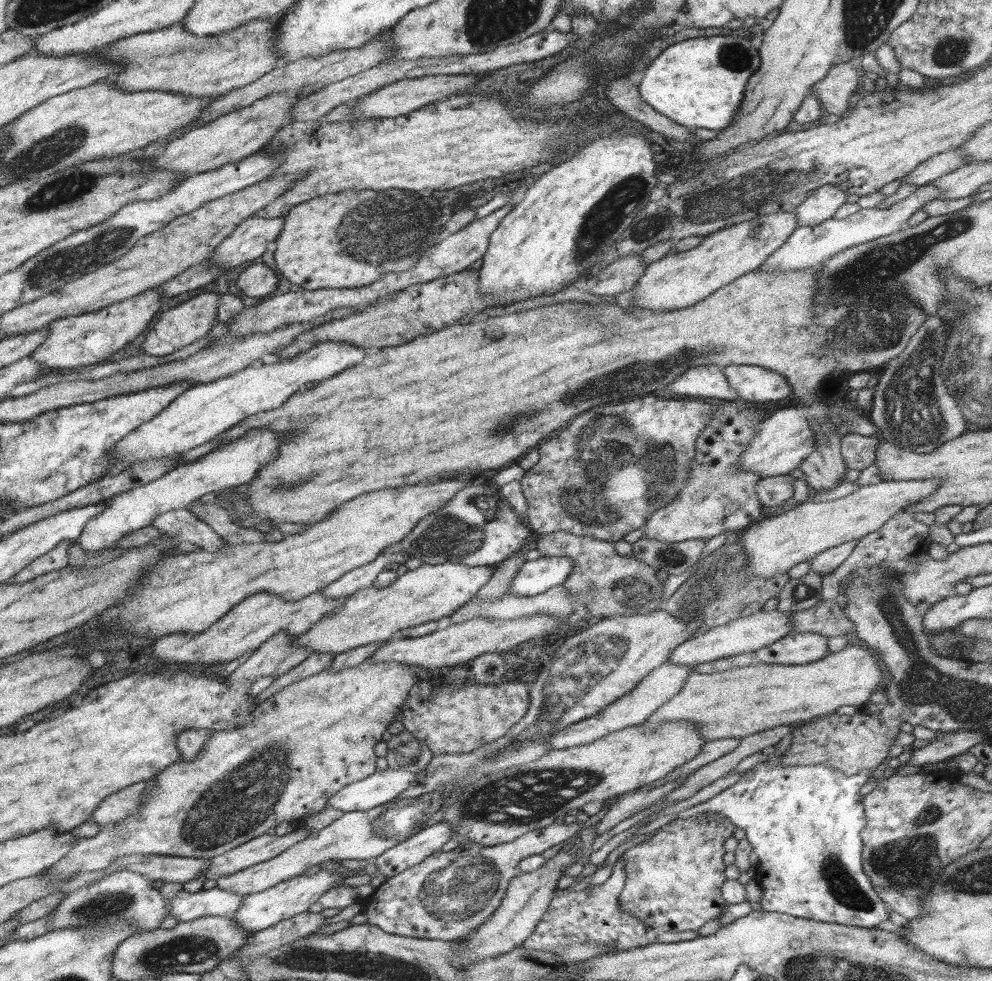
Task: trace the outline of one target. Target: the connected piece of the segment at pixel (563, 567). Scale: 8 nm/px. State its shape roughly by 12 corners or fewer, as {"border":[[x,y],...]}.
{"border":[[567,556],[527,560],[508,594],[542,594],[563,584],[572,569]]}

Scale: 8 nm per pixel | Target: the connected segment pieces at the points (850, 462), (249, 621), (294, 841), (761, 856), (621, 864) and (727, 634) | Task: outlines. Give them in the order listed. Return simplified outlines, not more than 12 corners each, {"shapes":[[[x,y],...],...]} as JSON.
{"shapes":[[[849,432],[841,437],[848,470],[863,471],[875,460],[880,437]],[[259,592],[192,635],[160,636],[164,664],[230,662],[277,632],[296,638],[346,598]],[[311,832],[268,833],[207,859],[203,876],[243,871],[298,845]],[[764,761],[682,819],[728,817],[765,911],[874,929],[860,788]],[[625,862],[603,884],[557,887],[521,946],[591,941],[622,952],[658,931],[620,907]],[[760,610],[678,645],[670,662],[755,652],[793,632],[793,612]]]}

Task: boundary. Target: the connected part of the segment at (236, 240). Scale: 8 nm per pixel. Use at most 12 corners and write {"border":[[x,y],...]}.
{"border":[[249,217],[206,264],[224,273],[257,262],[282,217]]}

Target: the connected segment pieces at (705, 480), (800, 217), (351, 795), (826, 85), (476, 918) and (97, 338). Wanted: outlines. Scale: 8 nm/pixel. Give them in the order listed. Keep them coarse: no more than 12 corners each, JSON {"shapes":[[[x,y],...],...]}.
{"shapes":[[[723,401],[695,440],[690,478],[643,526],[662,542],[760,520],[758,476],[736,470],[762,410]],[[832,185],[794,210],[798,228],[832,219],[847,195]],[[375,772],[328,799],[350,813],[386,806],[416,772]],[[859,60],[833,66],[812,93],[835,120],[861,90]],[[579,832],[460,841],[362,901],[388,934],[458,941],[496,910],[518,862]],[[156,289],[48,325],[48,368],[111,359],[158,316]]]}

